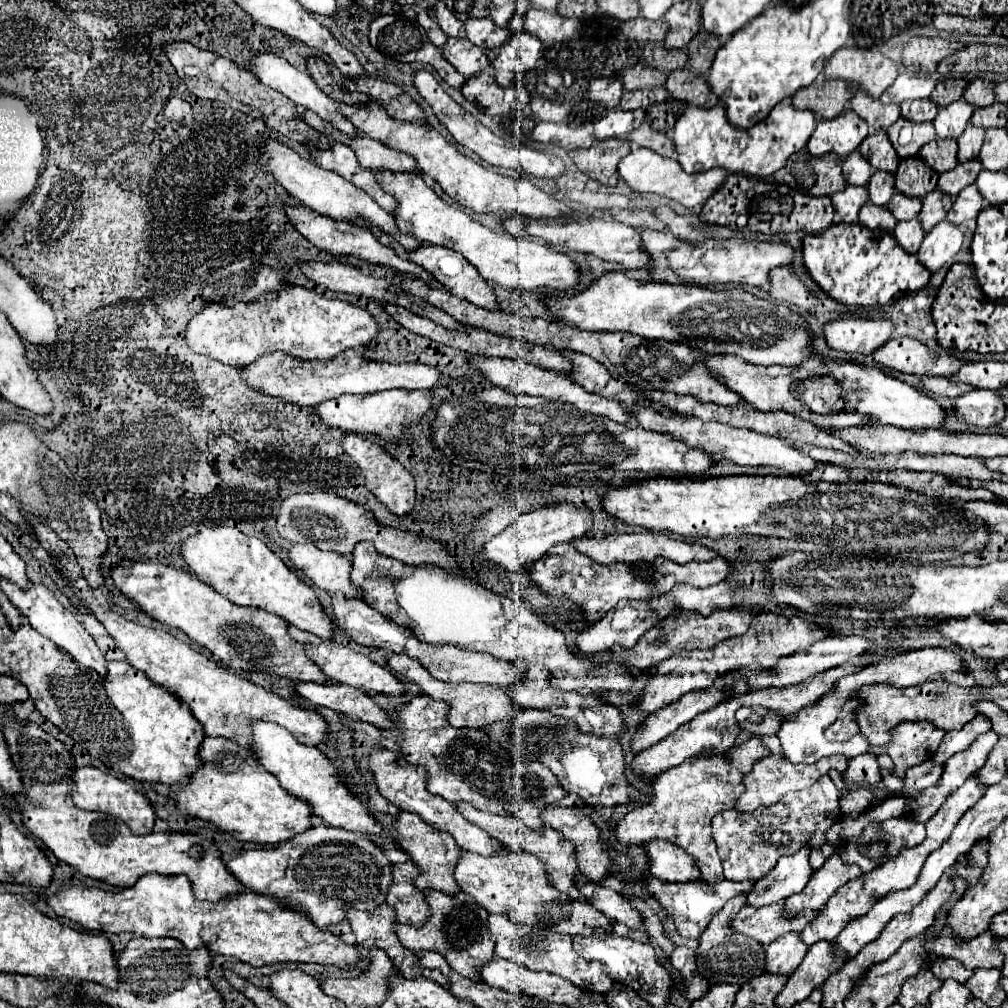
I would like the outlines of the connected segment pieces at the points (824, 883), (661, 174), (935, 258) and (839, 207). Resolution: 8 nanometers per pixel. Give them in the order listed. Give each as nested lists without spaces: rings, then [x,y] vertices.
[[[835,850],[825,864],[815,870],[811,876],[807,888],[799,892],[799,896],[789,896],[787,898],[787,910],[789,912],[799,912],[799,910],[815,910],[823,908],[825,902],[847,882],[859,878],[863,870],[857,864],[847,864],[841,860],[841,850]]]
[[[637,148],[631,150],[621,162],[619,162],[619,178],[627,182],[629,188],[633,188],[635,192],[651,192],[651,194],[659,194],[671,200],[677,200],[681,206],[685,208],[699,208],[705,204],[705,200],[723,184],[723,180],[727,178],[727,172],[723,172],[723,168],[715,168],[711,172],[705,174],[687,174],[683,172],[683,168],[679,166],[677,160],[673,158],[663,158],[647,148]]]
[[[943,220],[929,234],[925,234],[925,240],[917,252],[917,260],[931,274],[935,274],[959,252],[961,244],[963,232],[955,228],[955,224],[947,224],[947,220]]]
[[[847,186],[843,192],[837,192],[835,196],[831,196],[831,200],[837,212],[837,220],[845,224],[855,224],[861,206],[867,202],[867,188]]]

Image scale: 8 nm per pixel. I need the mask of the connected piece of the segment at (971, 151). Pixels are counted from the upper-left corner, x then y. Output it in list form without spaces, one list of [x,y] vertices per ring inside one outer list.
[[[967,126],[963,136],[959,136],[957,140],[957,160],[959,162],[967,162],[967,160],[973,160],[979,156],[979,148],[983,144],[983,138],[985,138],[985,128],[975,128],[975,126]]]

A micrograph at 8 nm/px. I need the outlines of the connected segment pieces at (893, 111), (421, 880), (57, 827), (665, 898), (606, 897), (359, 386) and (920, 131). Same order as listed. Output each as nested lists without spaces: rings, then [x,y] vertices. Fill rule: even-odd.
[[[857,92],[849,108],[861,116],[871,130],[887,130],[897,118],[899,118],[899,106],[897,104],[881,104],[879,100],[871,100],[869,96],[863,96],[863,92]]]
[[[399,812],[395,818],[395,828],[397,828],[397,844],[411,856],[411,860],[423,870],[423,874],[415,880],[415,886],[419,890],[439,890],[447,896],[455,896],[461,892],[457,880],[455,880],[455,866],[461,858],[461,846],[453,840],[449,832],[437,830],[429,824],[425,824],[417,814],[411,812]]]
[[[7,718],[3,734],[9,744],[13,764],[25,784],[25,794],[19,796],[23,822],[27,830],[41,838],[61,862],[77,868],[89,878],[103,880],[119,888],[133,886],[147,872],[157,872],[165,876],[189,876],[197,900],[221,902],[227,900],[227,896],[231,898],[247,892],[247,888],[227,870],[219,848],[203,836],[189,832],[151,832],[135,836],[123,820],[111,814],[81,812],[71,800],[75,772],[73,756],[63,742],[43,732],[37,724],[23,724],[21,728],[15,718]]]
[[[647,878],[645,882],[647,890],[659,898],[661,906],[675,916],[675,928],[681,936],[685,938],[699,938],[703,934],[703,930],[709,926],[709,922],[713,920],[715,914],[721,912],[721,908],[725,906],[727,900],[731,900],[733,896],[739,894],[749,894],[755,886],[755,880],[743,880],[743,882],[731,882],[731,880],[721,880],[717,884],[707,884],[707,882],[685,882],[685,884],[667,884],[667,882],[659,882],[655,878]]]
[[[583,880],[583,884],[579,884],[579,892],[589,900],[591,906],[595,906],[613,922],[621,922],[629,928],[641,928],[645,922],[645,918],[629,904],[629,900],[611,888]]]
[[[347,350],[337,354],[331,360],[301,360],[285,352],[275,352],[271,356],[261,356],[255,364],[243,368],[243,378],[255,390],[261,390],[269,396],[299,404],[299,406],[315,406],[323,400],[333,400],[343,394],[375,394],[389,388],[403,390],[419,390],[419,388],[435,388],[447,386],[447,378],[439,376],[435,368],[427,368],[425,364],[389,364],[367,360],[355,350]]]
[[[899,118],[889,130],[887,136],[901,160],[917,156],[919,148],[925,146],[927,142],[935,140],[935,130],[931,128],[931,122],[927,124],[911,124],[909,120]],[[905,132],[905,134],[903,134]]]

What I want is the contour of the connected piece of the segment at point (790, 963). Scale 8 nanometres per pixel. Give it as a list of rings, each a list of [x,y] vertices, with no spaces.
[[[791,932],[771,942],[767,948],[767,972],[785,972],[791,974],[805,958],[807,946],[801,940],[799,932]]]

